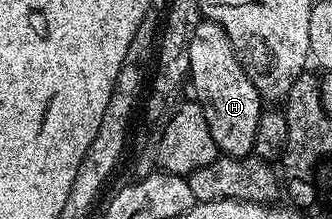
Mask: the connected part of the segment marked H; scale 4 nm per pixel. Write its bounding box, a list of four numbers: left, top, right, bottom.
[188,19,262,157]

